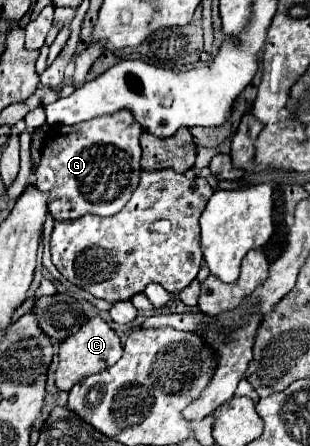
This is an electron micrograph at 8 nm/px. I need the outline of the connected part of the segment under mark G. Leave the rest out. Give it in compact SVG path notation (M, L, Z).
M129 111L103 115L75 127L59 125L49 129L41 163L35 169L35 185L49 193L47 207L55 221L75 221L87 213L115 215L131 199L141 175L141 137L143 129Z

